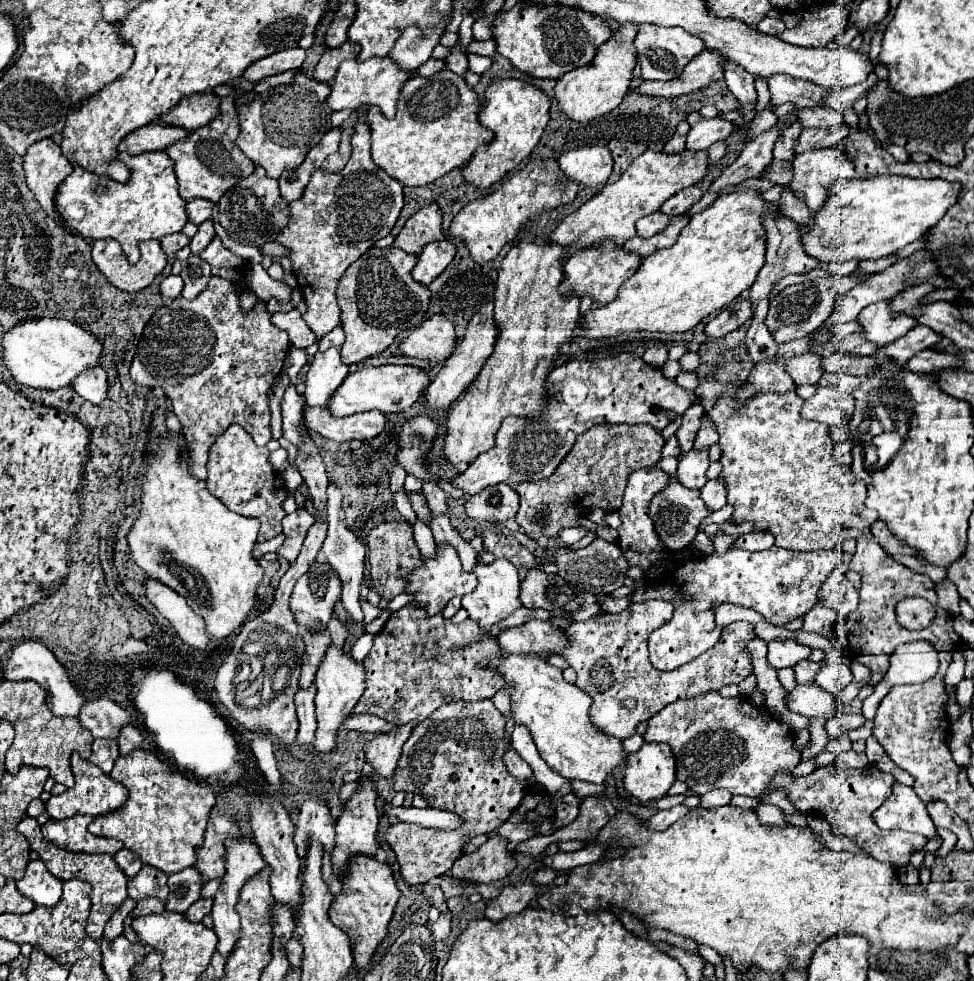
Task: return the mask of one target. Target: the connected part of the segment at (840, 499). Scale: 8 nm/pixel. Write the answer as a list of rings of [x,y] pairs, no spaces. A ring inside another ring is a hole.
[[[727,388],[725,390],[725,396],[721,400],[717,400],[717,404],[707,412],[709,418],[715,422],[717,426],[717,432],[719,432],[719,446],[723,448],[723,456],[721,456],[721,464],[723,464],[723,472],[721,472],[721,478],[727,486],[727,502],[735,508],[733,512],[733,520],[737,522],[745,522],[745,520],[753,520],[755,522],[755,530],[771,530],[771,534],[775,536],[775,542],[777,546],[781,548],[791,548],[791,550],[799,550],[799,552],[811,552],[811,550],[819,550],[819,548],[835,548],[835,544],[839,544],[841,540],[845,538],[857,538],[861,534],[867,534],[871,530],[871,524],[877,522],[877,514],[875,510],[869,510],[863,502],[865,502],[865,484],[853,476],[851,468],[849,466],[839,466],[839,464],[833,464],[833,440],[829,436],[829,428],[819,424],[819,422],[807,422],[799,416],[799,410],[803,406],[803,400],[791,392],[791,394],[761,394],[759,398],[755,398],[755,402],[747,402],[743,408],[737,408],[735,404],[735,394],[739,392],[739,388]]]

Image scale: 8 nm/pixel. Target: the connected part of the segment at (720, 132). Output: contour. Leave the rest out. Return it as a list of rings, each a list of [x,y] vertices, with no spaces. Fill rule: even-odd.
[[[719,116],[711,118],[711,120],[699,118],[687,134],[687,148],[689,150],[707,150],[717,140],[727,140],[731,132],[733,132],[733,124]]]

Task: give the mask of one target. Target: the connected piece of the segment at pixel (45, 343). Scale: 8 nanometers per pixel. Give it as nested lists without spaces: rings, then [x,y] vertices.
[[[33,318],[21,324],[15,324],[3,334],[3,364],[15,382],[31,386],[57,390],[71,384],[79,372],[87,366],[97,366],[101,356],[99,340],[83,330],[79,324],[73,324],[63,318]]]

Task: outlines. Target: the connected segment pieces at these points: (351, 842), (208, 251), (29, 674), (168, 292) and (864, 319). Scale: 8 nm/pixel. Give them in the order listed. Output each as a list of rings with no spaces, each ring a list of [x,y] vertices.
[[[361,776],[357,780],[357,788],[355,792],[351,794],[351,798],[345,802],[343,806],[343,812],[341,816],[337,818],[335,822],[335,848],[331,852],[331,862],[333,862],[333,870],[335,874],[341,878],[343,870],[345,870],[345,864],[351,856],[355,854],[367,854],[367,856],[373,856],[377,852],[377,838],[375,838],[375,832],[377,832],[377,822],[379,822],[379,814],[377,814],[377,808],[375,808],[375,802],[377,802],[377,788],[375,788],[375,782],[371,776]]]
[[[215,236],[211,244],[199,252],[199,256],[211,266],[213,276],[231,280],[235,284],[245,282],[245,274],[237,274],[243,270],[243,258],[233,254],[229,248],[225,248],[219,236]]]
[[[27,640],[27,642],[21,642],[9,662],[5,664],[5,672],[3,672],[5,680],[35,680],[43,690],[45,690],[45,698],[47,698],[47,708],[55,714],[55,716],[77,716],[85,698],[71,686],[67,674],[65,674],[65,668],[55,660],[55,656],[39,642],[35,640]]]
[[[173,274],[167,276],[167,278],[163,278],[163,282],[159,286],[161,296],[163,298],[169,298],[169,300],[179,298],[181,296],[181,290],[183,290],[183,280],[181,280],[181,276],[173,276]]]
[[[887,300],[867,306],[859,312],[857,322],[861,324],[861,334],[879,348],[895,342],[917,324],[911,322],[911,318],[903,318],[903,314],[891,314],[891,310],[887,310]]]

